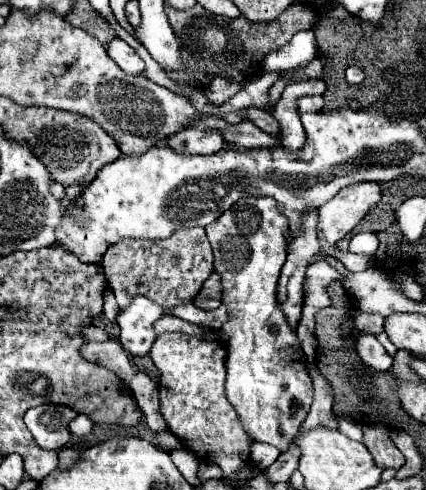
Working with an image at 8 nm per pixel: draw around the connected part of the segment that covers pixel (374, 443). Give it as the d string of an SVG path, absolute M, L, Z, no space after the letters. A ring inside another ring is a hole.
M373 423L373 425L363 427L363 445L369 449L375 463L383 469L387 467L399 469L405 463L401 451L391 441L389 427L383 423Z

